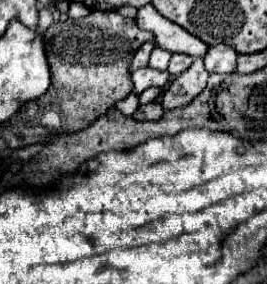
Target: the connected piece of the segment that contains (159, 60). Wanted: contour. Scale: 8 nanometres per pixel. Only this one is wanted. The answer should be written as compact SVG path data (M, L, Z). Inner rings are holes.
M155 47L153 53L151 53L151 59L149 59L149 67L153 67L153 69L167 69L171 55L173 53L165 53L165 49Z

